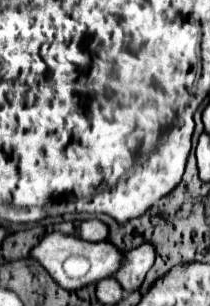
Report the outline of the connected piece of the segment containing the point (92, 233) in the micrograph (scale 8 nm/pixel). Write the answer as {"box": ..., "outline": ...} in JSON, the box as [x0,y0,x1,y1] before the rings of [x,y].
{"box":[79,218,109,242],"outline":[[[95,218],[95,220],[81,222],[79,238],[85,238],[89,242],[103,242],[103,240],[107,240],[107,236],[109,236],[109,228],[101,220]]]}

